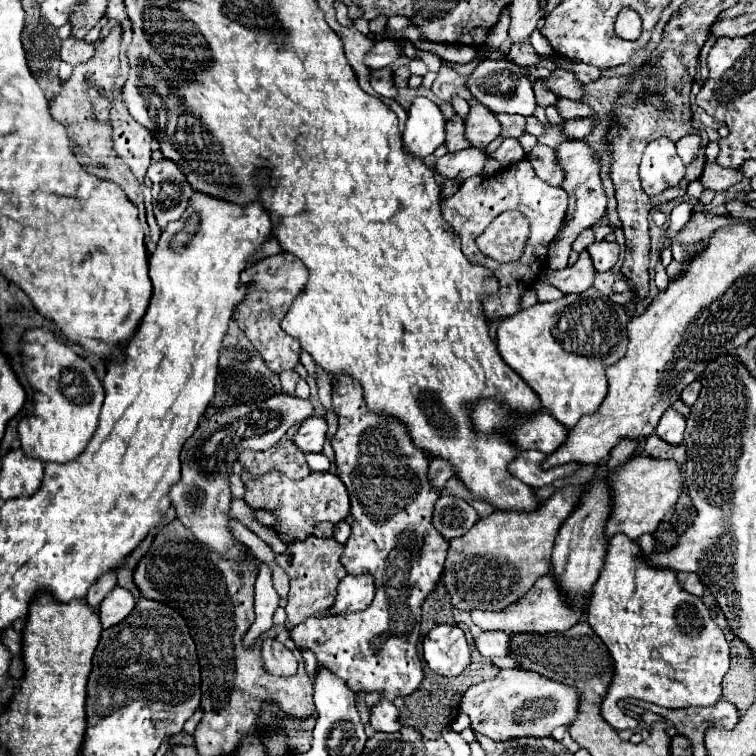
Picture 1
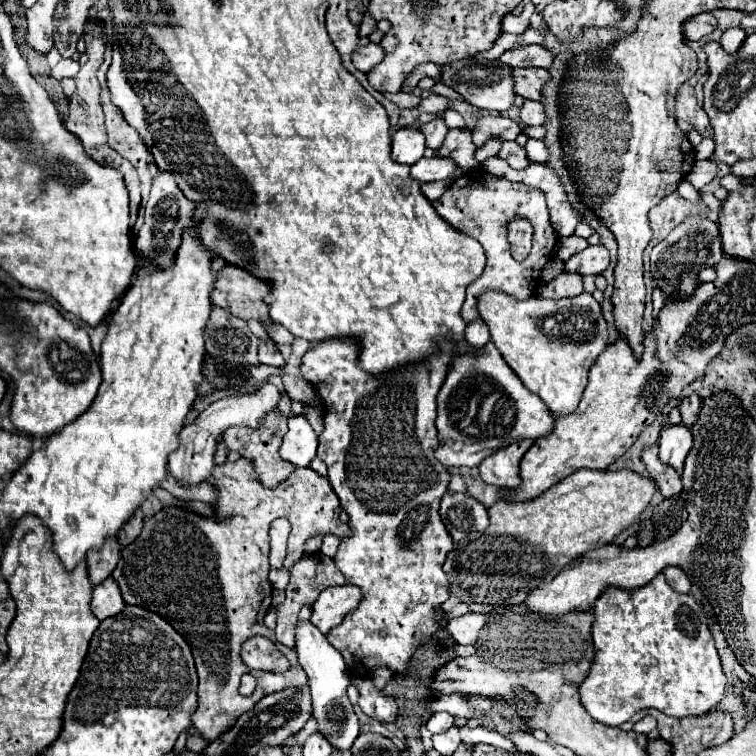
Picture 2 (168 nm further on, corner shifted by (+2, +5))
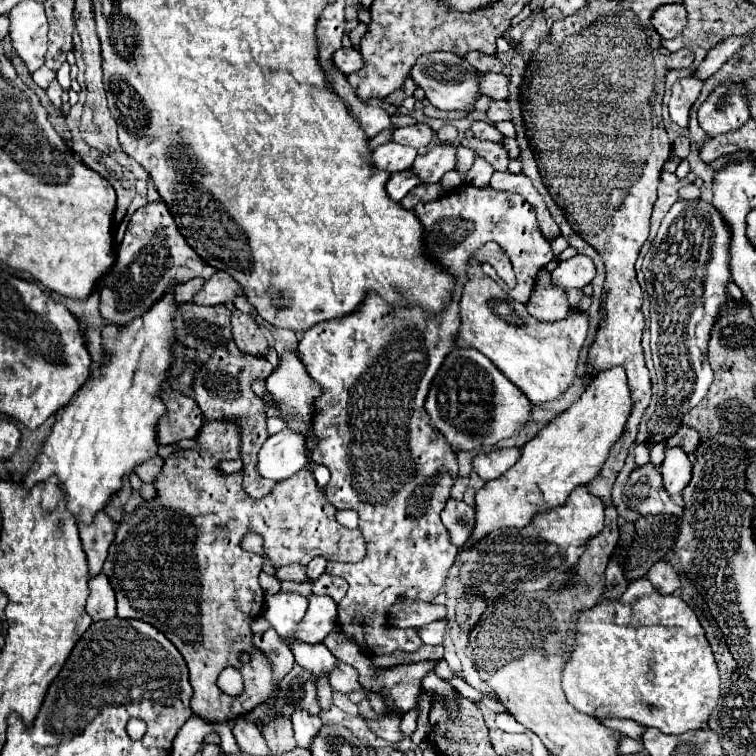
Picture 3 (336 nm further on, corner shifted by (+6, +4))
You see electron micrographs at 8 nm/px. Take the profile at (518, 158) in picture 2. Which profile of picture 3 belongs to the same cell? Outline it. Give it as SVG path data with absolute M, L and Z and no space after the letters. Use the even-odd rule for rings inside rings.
M459 138L461 144L469 146L475 150L479 156L483 156L495 170L507 170L509 168L509 152L505 146L497 142L485 142L485 140L475 140L475 138Z

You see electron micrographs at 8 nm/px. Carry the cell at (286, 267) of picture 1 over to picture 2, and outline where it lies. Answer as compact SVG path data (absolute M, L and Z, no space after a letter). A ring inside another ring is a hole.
M225 265L215 279L215 289L211 291L211 303L215 307L229 309L235 317L269 321L267 305L263 297L269 293L269 283L255 279L251 273Z

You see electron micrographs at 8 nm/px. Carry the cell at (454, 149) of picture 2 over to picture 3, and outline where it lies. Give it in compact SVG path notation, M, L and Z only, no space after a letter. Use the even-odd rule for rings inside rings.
M439 142L423 156L417 156L413 164L413 172L423 178L423 182L439 182L441 176L457 166L455 146L447 142Z

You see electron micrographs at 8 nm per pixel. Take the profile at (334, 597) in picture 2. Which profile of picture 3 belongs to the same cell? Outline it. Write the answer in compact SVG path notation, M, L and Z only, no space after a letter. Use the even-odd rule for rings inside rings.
M311 594L307 600L309 608L305 618L299 622L295 636L303 642L319 644L335 628L337 604L329 596L315 596L315 594Z

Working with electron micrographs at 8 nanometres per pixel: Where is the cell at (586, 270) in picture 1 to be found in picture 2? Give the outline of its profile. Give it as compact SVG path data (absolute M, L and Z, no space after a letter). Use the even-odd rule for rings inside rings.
M561 273L557 275L551 283L539 289L537 297L545 299L563 299L563 297L577 297L583 293L583 283L581 275L571 275L571 273Z

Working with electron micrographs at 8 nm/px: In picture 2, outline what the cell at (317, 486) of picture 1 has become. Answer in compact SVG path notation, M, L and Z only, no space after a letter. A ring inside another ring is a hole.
M227 461L225 465L215 465L215 467L213 467L213 473L211 473L211 477L207 479L207 483L211 483L211 485L217 489L217 499L215 499L215 503L211 503L211 507L213 507L213 511L215 511L215 517L199 517L199 515L195 515L195 513L175 513L175 517L173 517L171 513L161 513L161 515L155 515L153 519L145 519L139 537L137 537L133 543L129 543L125 549L121 549L121 559L119 559L117 567L115 567L115 571L111 573L111 577L117 581L125 605L139 605L139 607L145 607L147 611L153 611L153 613L161 615L161 617L163 617L165 621L169 621L169 623L173 625L173 629L189 643L189 647L191 647L191 651L193 651L193 657L195 657L195 667L197 667L197 673L199 673L199 707L197 707L197 711L193 713L193 717L191 717L191 719L193 719L193 727L195 727L197 733L203 735L207 741L215 741L215 739L217 739L219 735L223 735L243 713L251 711L251 709L255 707L255 703L257 703L259 699L263 699L265 695L275 693L275 691L281 691L283 687L305 685L305 683L307 683L307 675L305 675L303 667L299 667L295 649L281 647L281 643L275 643L275 633L263 625L263 617L265 617L267 611L271 609L271 583L269 583L269 579L265 579L265 577L267 577L267 571L269 571L269 559L267 559L267 557L269 557L269 535L267 535L267 533L269 533L271 521L277 519L277 517L285 517L285 519L291 523L287 557L285 557L285 561L283 561L283 569L291 569L291 565L295 565L295 561L301 559L301 555L303 555L303 545L307 543L307 539L311 539L311 537L315 537L315 535L329 535L329 533L331 533L331 535L337 535L337 537L343 541L345 537L351 535L351 529L349 529L349 525L341 523L341 519L339 519L341 505L339 505L339 499L337 499L337 495L333 493L331 485L329 485L329 481L327 481L325 477L317 475L315 471L311 471L309 467L305 467L305 469L295 469L295 471L291 473L291 477L289 477L287 481L283 481L279 487L275 487L275 489L265 489L265 487L257 481L251 463L247 463L247 461L229 463L229 461ZM253 635L265 635L265 637L269 637L269 639L277 645L277 649L289 659L289 663L293 663L293 667L291 667L289 671L285 671L285 673L269 673L269 671L253 671L253 669L249 669L247 665L243 665L243 661L241 661L241 657L239 657L239 651L241 651L241 645L243 645L249 637L253 637ZM243 673L251 673L251 675L257 679L257 687L255 687L255 691L253 691L251 697L243 697L243 695L239 695L239 691L237 691L239 679L241 679Z

